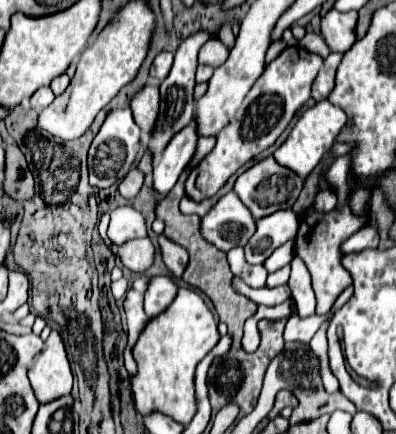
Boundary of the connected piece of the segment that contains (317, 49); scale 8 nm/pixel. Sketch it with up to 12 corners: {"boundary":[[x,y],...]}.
{"boundary":[[308,32],[300,46],[326,58],[330,54],[326,40],[320,34]]}

